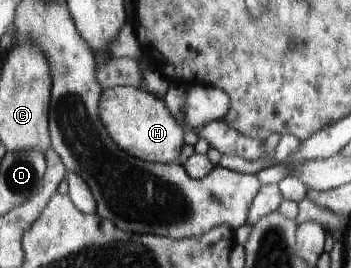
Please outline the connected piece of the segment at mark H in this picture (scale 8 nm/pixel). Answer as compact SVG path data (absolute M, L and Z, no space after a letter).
M116 86L102 89L98 117L110 133L112 141L124 153L150 163L176 163L184 147L184 131L172 117L163 99L156 99L150 93L132 86Z

